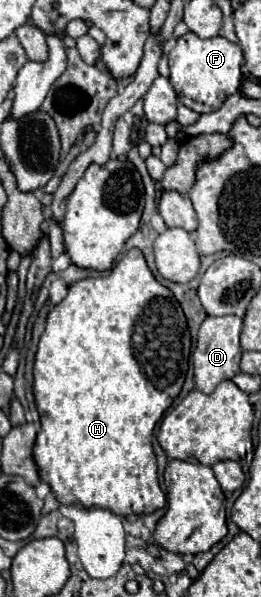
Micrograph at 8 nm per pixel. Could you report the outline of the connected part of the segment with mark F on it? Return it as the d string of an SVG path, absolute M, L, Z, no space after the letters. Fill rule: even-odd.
M188 31L186 35L178 37L176 45L170 49L168 65L170 83L174 85L178 101L196 113L212 113L220 109L220 105L240 89L242 49L224 37L200 39Z

